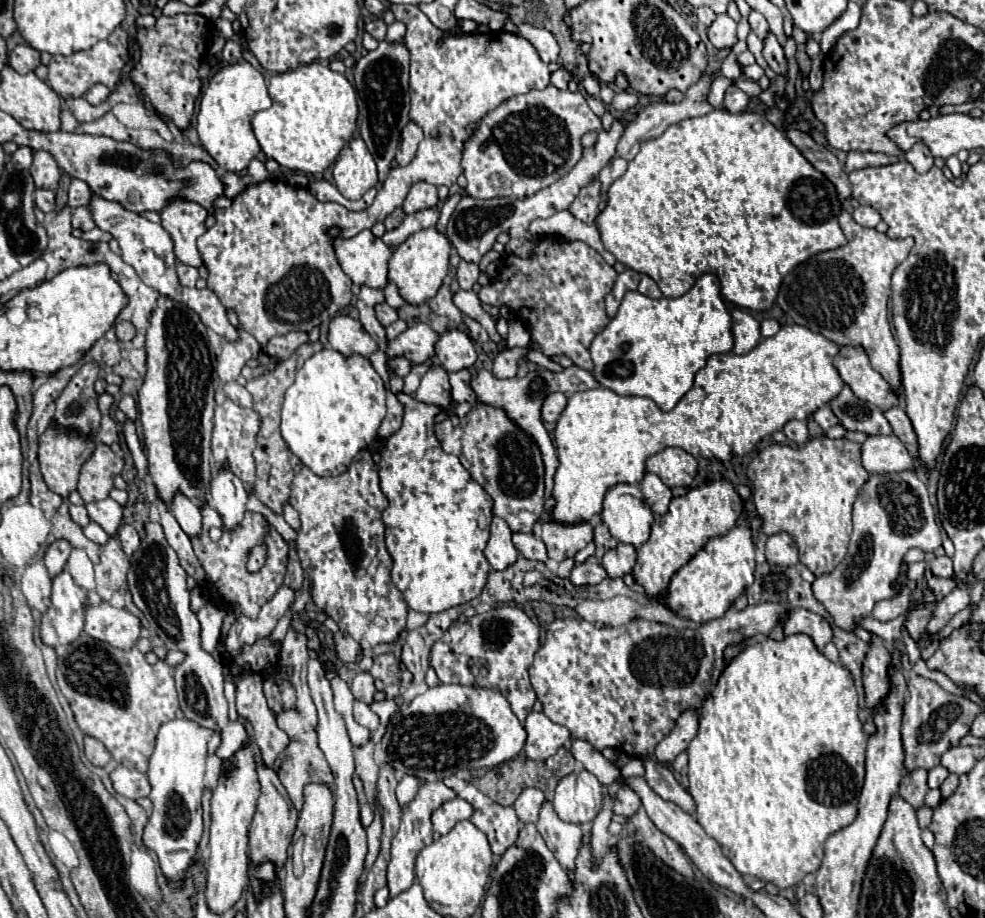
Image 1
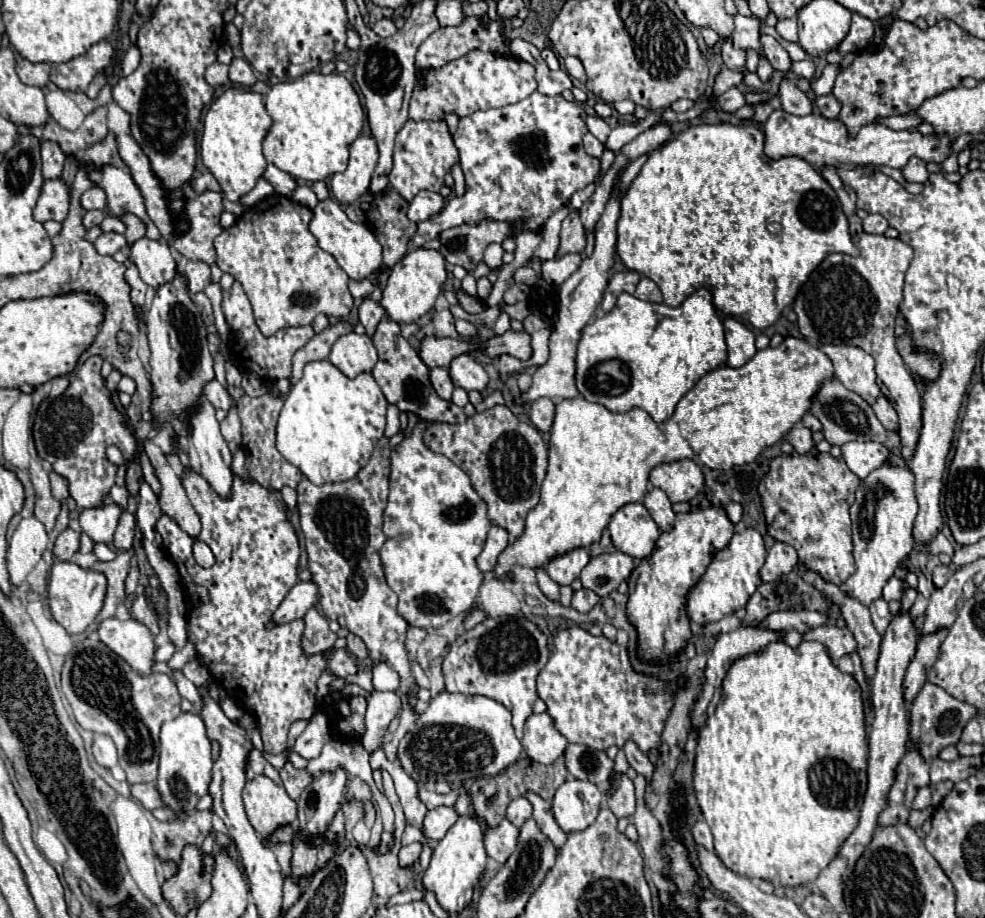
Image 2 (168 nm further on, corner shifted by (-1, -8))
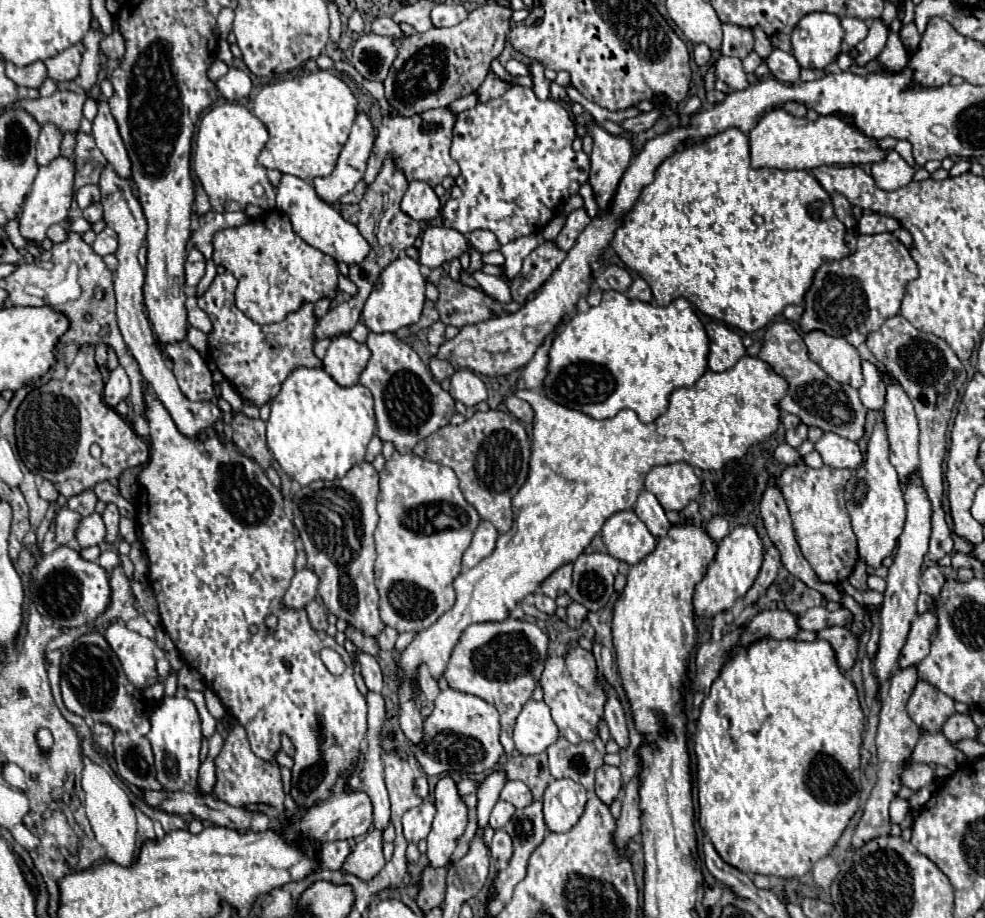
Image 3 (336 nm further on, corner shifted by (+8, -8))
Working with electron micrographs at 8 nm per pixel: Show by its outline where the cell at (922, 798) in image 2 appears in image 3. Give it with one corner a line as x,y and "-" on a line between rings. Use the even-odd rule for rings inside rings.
894,799
894,803
890,803
890,823
902,823
906,813
908,813
908,801
904,799

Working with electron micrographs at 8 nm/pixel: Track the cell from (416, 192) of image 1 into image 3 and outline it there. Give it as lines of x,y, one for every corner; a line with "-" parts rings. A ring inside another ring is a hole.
414,181
404,193
402,211
416,221
432,221
440,215
440,201
428,183

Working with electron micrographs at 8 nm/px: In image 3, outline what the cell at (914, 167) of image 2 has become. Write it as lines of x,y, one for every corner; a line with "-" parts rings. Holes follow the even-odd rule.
890,149
886,153
886,159
882,159
880,163
872,163
872,177
878,189
896,191
912,181
914,169
894,149

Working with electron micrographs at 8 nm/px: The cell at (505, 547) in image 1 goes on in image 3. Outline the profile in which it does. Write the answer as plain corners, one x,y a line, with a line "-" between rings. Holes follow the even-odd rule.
480,521
478,529
474,531
472,543
462,557
462,565
468,569
468,567
474,567
476,563
480,563
484,557
488,557
496,547
496,539
498,539
496,527
490,521

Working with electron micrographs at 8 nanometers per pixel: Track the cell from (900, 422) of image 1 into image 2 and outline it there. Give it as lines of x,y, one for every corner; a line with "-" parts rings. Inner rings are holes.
879,397
879,399
873,403
873,411
875,411
877,419
881,421
881,425
883,425
887,431
899,431
897,413
895,413
893,405
891,405
885,397

